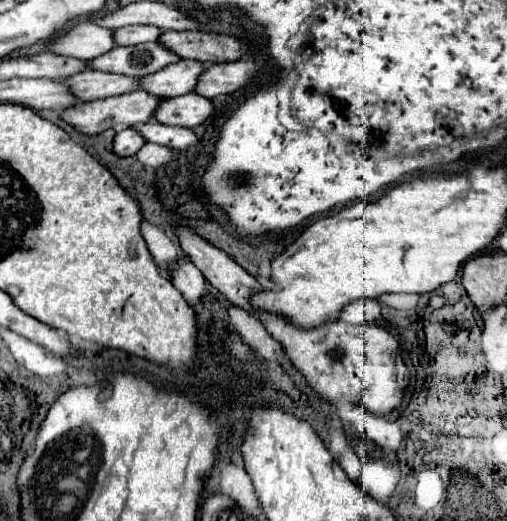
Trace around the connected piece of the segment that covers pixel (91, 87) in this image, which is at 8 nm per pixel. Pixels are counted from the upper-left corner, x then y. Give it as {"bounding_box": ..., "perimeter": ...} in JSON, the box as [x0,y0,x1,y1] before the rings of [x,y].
{"bounding_box":[64,71,138,101],"perimeter":[[[82,71],[78,75],[72,75],[64,81],[70,85],[72,93],[80,101],[94,101],[104,97],[116,97],[122,93],[130,93],[124,89],[138,89],[138,77],[122,77],[116,73],[104,73],[104,71]]]}

